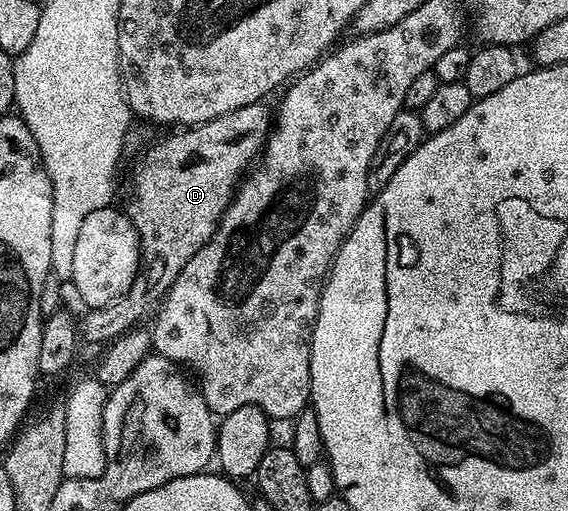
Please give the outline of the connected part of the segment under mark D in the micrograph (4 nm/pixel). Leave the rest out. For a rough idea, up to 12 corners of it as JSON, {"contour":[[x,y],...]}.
{"contour":[[272,107],[171,132],[131,170],[141,273],[77,329],[136,329],[213,236]]}

